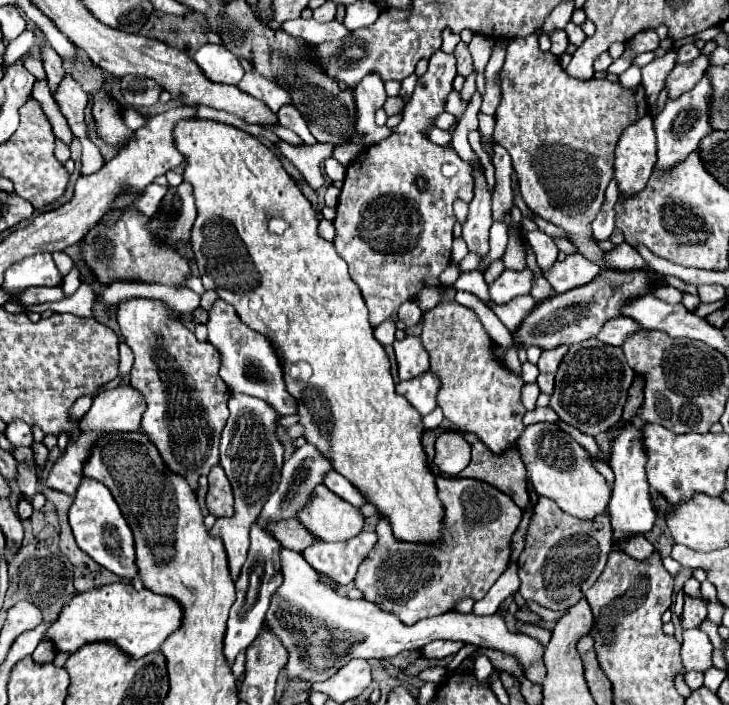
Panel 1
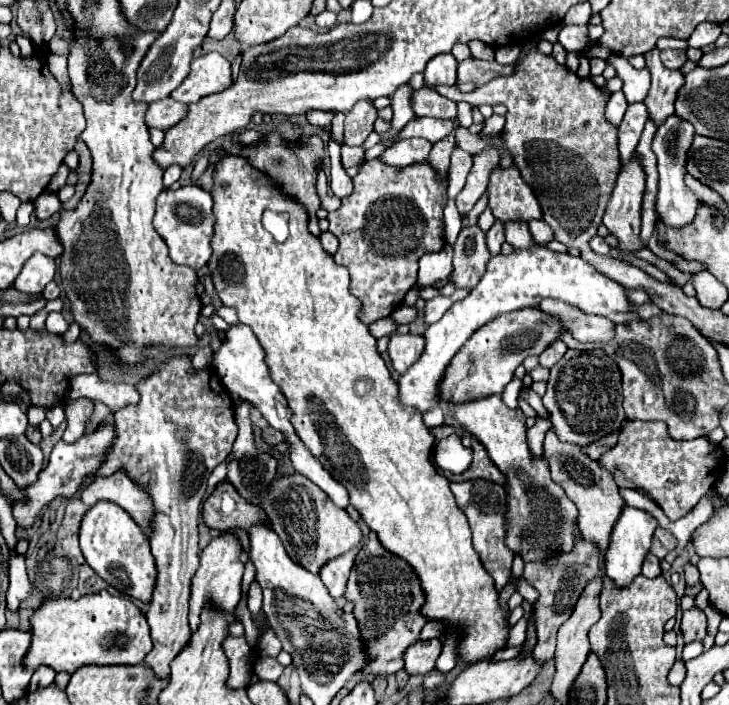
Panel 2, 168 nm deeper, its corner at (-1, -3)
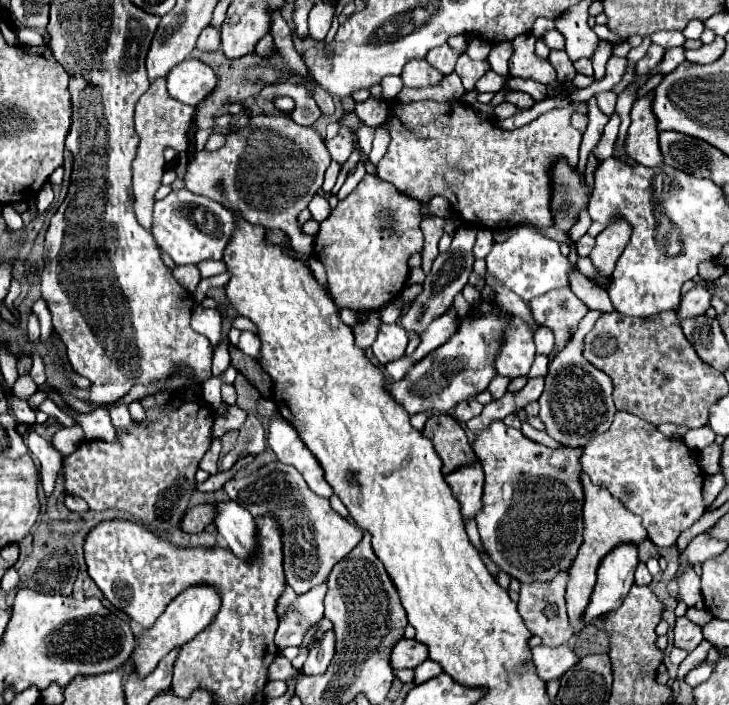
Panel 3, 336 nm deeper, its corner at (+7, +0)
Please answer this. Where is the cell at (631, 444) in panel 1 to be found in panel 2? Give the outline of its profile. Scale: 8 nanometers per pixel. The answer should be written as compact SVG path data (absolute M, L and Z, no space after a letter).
M624 508L622 516L612 532L610 538L610 546L606 550L606 576L620 588L626 588L642 570L642 562L644 556L650 550L650 542L652 542L652 534L656 530L658 522L654 516L650 516L644 510L636 510L636 508Z

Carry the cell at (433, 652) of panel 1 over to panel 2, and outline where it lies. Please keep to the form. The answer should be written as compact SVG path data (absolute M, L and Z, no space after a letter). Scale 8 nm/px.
M438 638L418 640L404 654L404 662L406 662L404 670L410 676L412 674L428 674L434 668L440 652L442 652L442 642Z

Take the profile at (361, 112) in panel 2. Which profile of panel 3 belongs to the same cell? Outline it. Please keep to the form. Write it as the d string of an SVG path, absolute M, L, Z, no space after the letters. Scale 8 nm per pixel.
M340 125L338 135L334 139L328 139L326 147L332 159L336 159L338 163L344 163L352 153L352 129L348 129L346 125Z

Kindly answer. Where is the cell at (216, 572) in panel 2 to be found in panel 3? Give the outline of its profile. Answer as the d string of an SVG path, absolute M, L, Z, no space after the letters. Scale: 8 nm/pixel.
M190 585L186 587L176 599L172 599L172 603L166 607L166 611L158 617L158 621L150 627L144 629L138 637L136 637L136 649L132 653L132 667L140 673L140 675L148 675L158 661L168 655L170 649L188 643L190 639L194 639L200 631L204 631L216 617L218 609L220 609L220 591L212 585Z

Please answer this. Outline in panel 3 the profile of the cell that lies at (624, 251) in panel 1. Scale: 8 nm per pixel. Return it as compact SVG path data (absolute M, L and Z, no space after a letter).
M696 283L696 285L682 297L678 317L684 319L684 317L698 317L698 315L704 315L706 309L710 307L710 301L712 301L710 291L708 291L702 283Z

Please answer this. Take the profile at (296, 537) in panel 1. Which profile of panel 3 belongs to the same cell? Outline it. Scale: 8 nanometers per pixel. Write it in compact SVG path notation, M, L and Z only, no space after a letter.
M202 503L202 505L192 507L192 509L184 515L180 527L182 527L186 533L200 533L200 531L206 529L208 523L214 521L214 517L216 517L216 505L214 505L214 503Z

